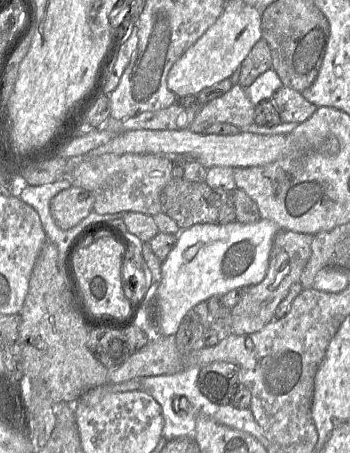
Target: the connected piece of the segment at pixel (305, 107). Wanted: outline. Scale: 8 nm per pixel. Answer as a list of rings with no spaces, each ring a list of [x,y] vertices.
[[[282,86],[271,98],[282,122],[302,123],[316,111],[316,106],[307,101],[301,93]]]

